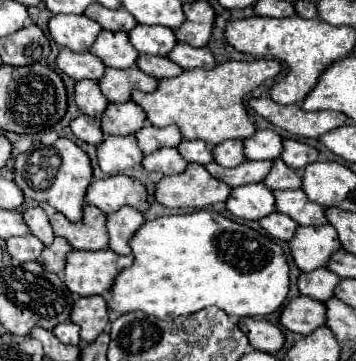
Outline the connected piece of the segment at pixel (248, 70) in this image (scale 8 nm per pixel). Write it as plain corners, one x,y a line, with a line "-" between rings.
276,60
224,62
218,64
214,70
184,70
176,78
160,80
158,90
154,92
134,90
132,100
142,106
154,126
164,128
176,124
182,130
184,140
204,140
216,146
230,138
250,138
256,132
254,122
248,118
244,96
258,88
264,80
278,76
280,70
282,66

